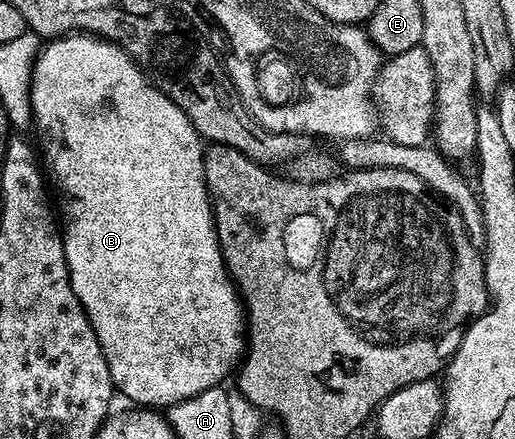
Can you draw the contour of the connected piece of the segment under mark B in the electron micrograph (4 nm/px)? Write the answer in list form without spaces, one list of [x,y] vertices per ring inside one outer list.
[[[74,33],[71,35],[62,35],[61,38],[46,42],[37,52],[37,59],[33,62],[33,73],[29,80],[29,106],[31,108],[31,119],[39,130],[45,134],[45,155],[49,158],[49,167],[53,170],[53,179],[57,182],[57,187],[61,190],[61,207],[65,210],[65,223],[63,219],[63,242],[65,244],[65,260],[69,270],[69,284],[71,289],[75,289],[75,297],[83,305],[87,317],[91,321],[91,329],[95,329],[95,337],[103,349],[103,357],[107,361],[107,369],[111,373],[111,381],[118,392],[121,391],[130,399],[130,404],[136,405],[141,409],[168,409],[174,407],[177,403],[187,401],[207,389],[224,384],[225,378],[229,375],[229,370],[236,368],[242,362],[247,346],[247,312],[243,306],[243,300],[233,282],[225,270],[225,262],[221,256],[221,246],[217,240],[217,227],[213,224],[213,204],[209,197],[209,190],[205,184],[205,152],[203,140],[197,131],[193,128],[193,123],[185,114],[179,105],[175,105],[173,99],[167,98],[158,87],[154,87],[149,82],[144,71],[138,67],[135,60],[126,53],[118,43],[110,43],[107,39],[98,39],[97,36],[88,33]]]

